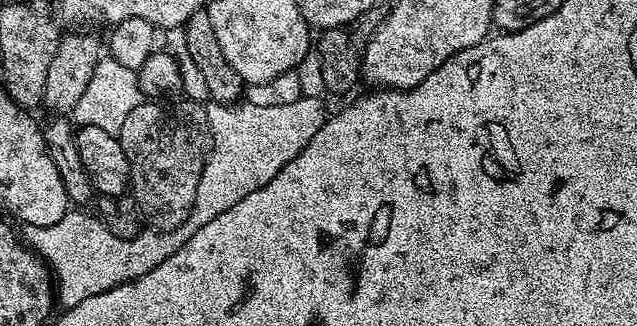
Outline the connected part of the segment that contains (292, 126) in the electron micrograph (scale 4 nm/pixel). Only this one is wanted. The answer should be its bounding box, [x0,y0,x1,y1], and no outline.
[22,95,326,309]

